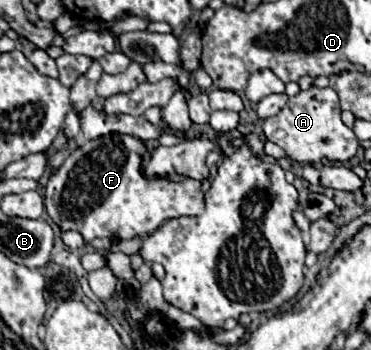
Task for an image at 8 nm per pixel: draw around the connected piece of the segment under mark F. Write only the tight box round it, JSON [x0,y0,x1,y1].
[45,134,203,242]

